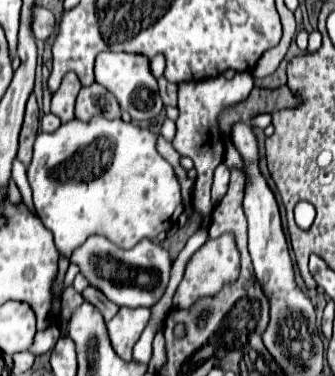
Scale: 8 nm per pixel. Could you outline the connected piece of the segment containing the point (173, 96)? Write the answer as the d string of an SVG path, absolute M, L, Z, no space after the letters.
M160 76L158 82L160 82L160 96L162 96L164 104L166 106L177 106L178 86L168 82L164 76Z

